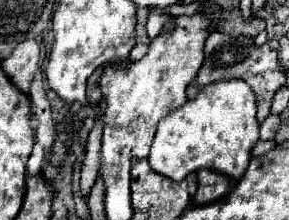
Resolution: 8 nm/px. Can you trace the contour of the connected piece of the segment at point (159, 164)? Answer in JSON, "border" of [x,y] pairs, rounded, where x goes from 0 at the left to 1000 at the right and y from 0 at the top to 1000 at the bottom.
{"border":[[[824,364],[740,373],[685,418],[685,445],[644,464],[554,555],[512,736],[533,782],[609,827],[699,764],[830,818],[893,645],[893,573],[886,455],[865,391]]]}

